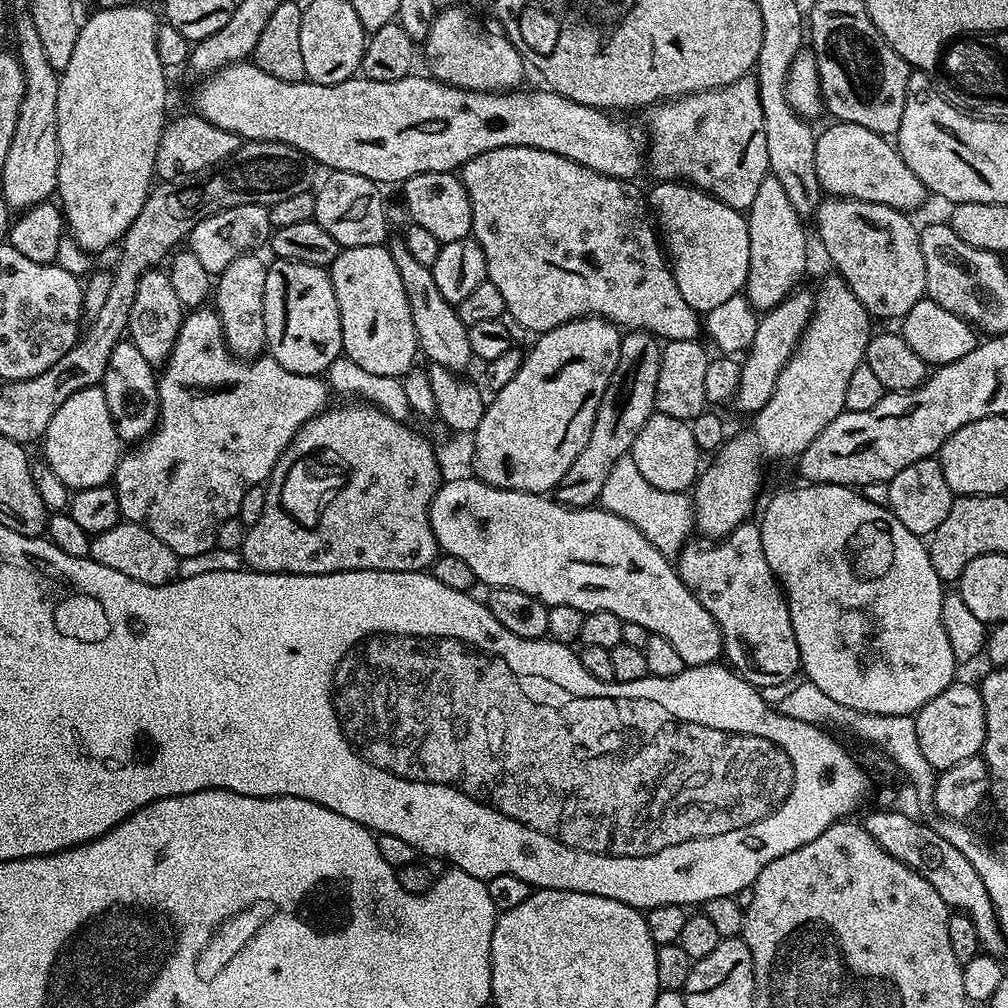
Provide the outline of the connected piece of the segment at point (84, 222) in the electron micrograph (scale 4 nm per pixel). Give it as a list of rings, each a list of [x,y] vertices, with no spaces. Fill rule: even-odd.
[[[134,2],[130,6],[121,8],[100,8],[87,21],[81,23],[80,33],[74,42],[74,51],[70,57],[70,63],[59,73],[60,85],[58,86],[57,98],[57,138],[58,150],[58,174],[56,192],[59,203],[62,205],[66,232],[69,237],[89,254],[96,254],[103,248],[119,245],[123,240],[126,230],[130,230],[130,222],[138,218],[142,206],[146,202],[149,192],[154,187],[156,176],[156,155],[158,154],[158,142],[164,132],[166,115],[164,111],[168,108],[168,80],[164,63],[158,58],[158,46],[156,45],[156,30],[158,27],[158,16],[148,8],[143,8],[140,2]]]

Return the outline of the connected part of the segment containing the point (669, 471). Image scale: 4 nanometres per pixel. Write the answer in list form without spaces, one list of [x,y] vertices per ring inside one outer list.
[[[661,412],[653,414],[646,426],[638,430],[638,438],[634,438],[630,455],[642,473],[642,478],[646,478],[650,486],[658,486],[658,490],[688,492],[695,485],[702,468],[702,453],[694,442],[691,423],[670,418]]]

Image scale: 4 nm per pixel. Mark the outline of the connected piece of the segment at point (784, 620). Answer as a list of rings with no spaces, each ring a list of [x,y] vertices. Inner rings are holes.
[[[756,522],[739,524],[739,526],[723,537],[713,548],[703,548],[700,544],[689,542],[678,557],[680,580],[710,610],[714,622],[718,622],[718,630],[724,639],[723,655],[728,656],[727,663],[740,676],[756,688],[775,686],[795,677],[801,671],[798,642],[794,638],[794,626],[790,622],[788,602],[784,599],[784,589],[776,581],[776,575],[770,570],[770,562],[766,562],[766,553],[762,551],[762,534]]]

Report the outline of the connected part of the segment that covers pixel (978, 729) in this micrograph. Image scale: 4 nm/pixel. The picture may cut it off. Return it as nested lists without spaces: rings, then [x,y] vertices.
[[[953,682],[938,694],[938,698],[930,698],[926,706],[915,713],[918,743],[922,748],[922,756],[930,762],[935,770],[943,770],[955,766],[958,762],[971,756],[979,756],[984,751],[986,738],[986,710],[982,702],[979,687],[973,684]]]

